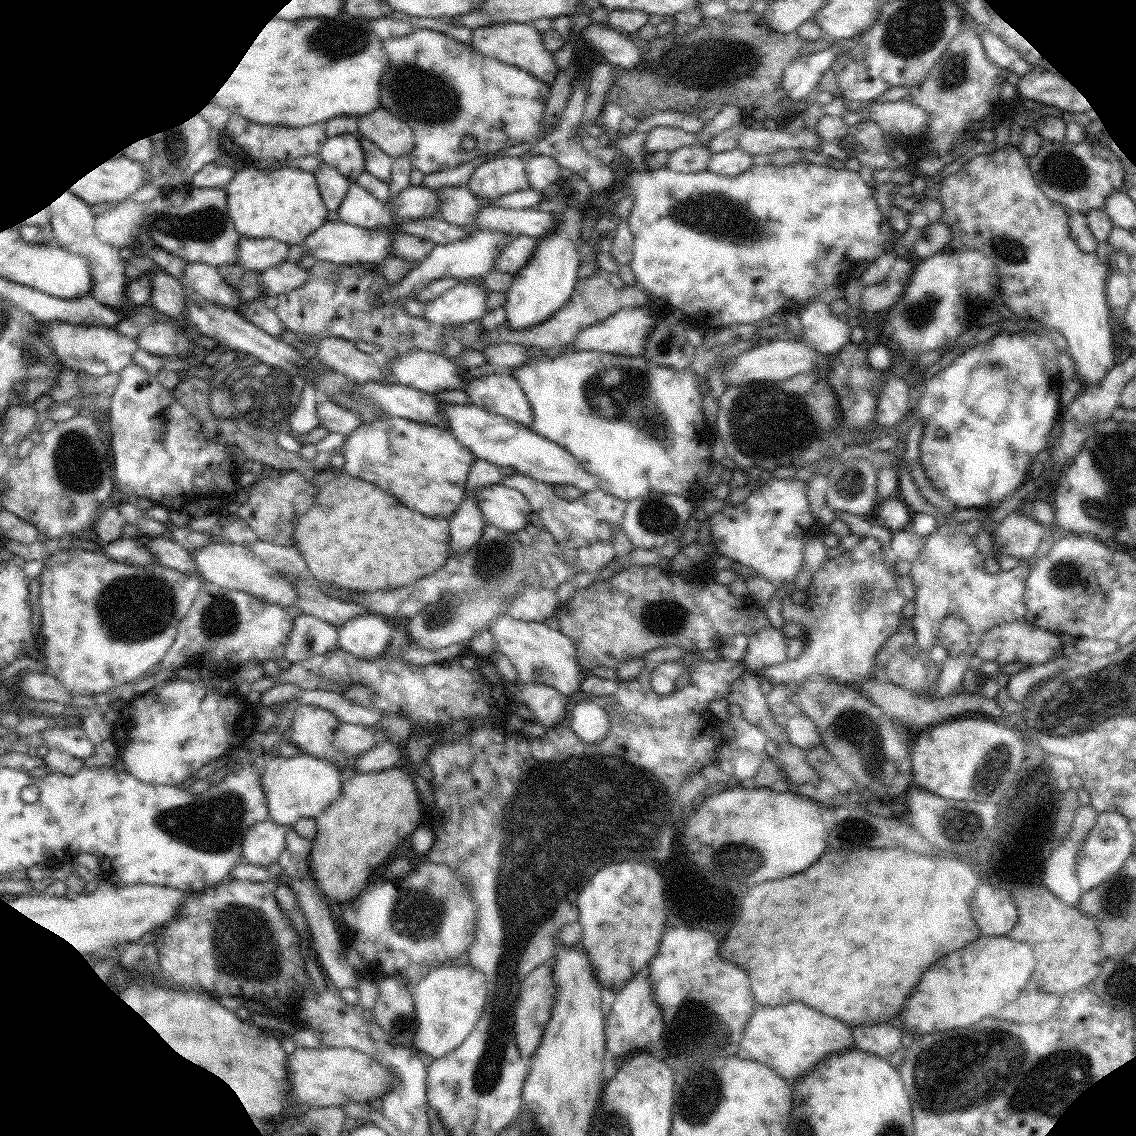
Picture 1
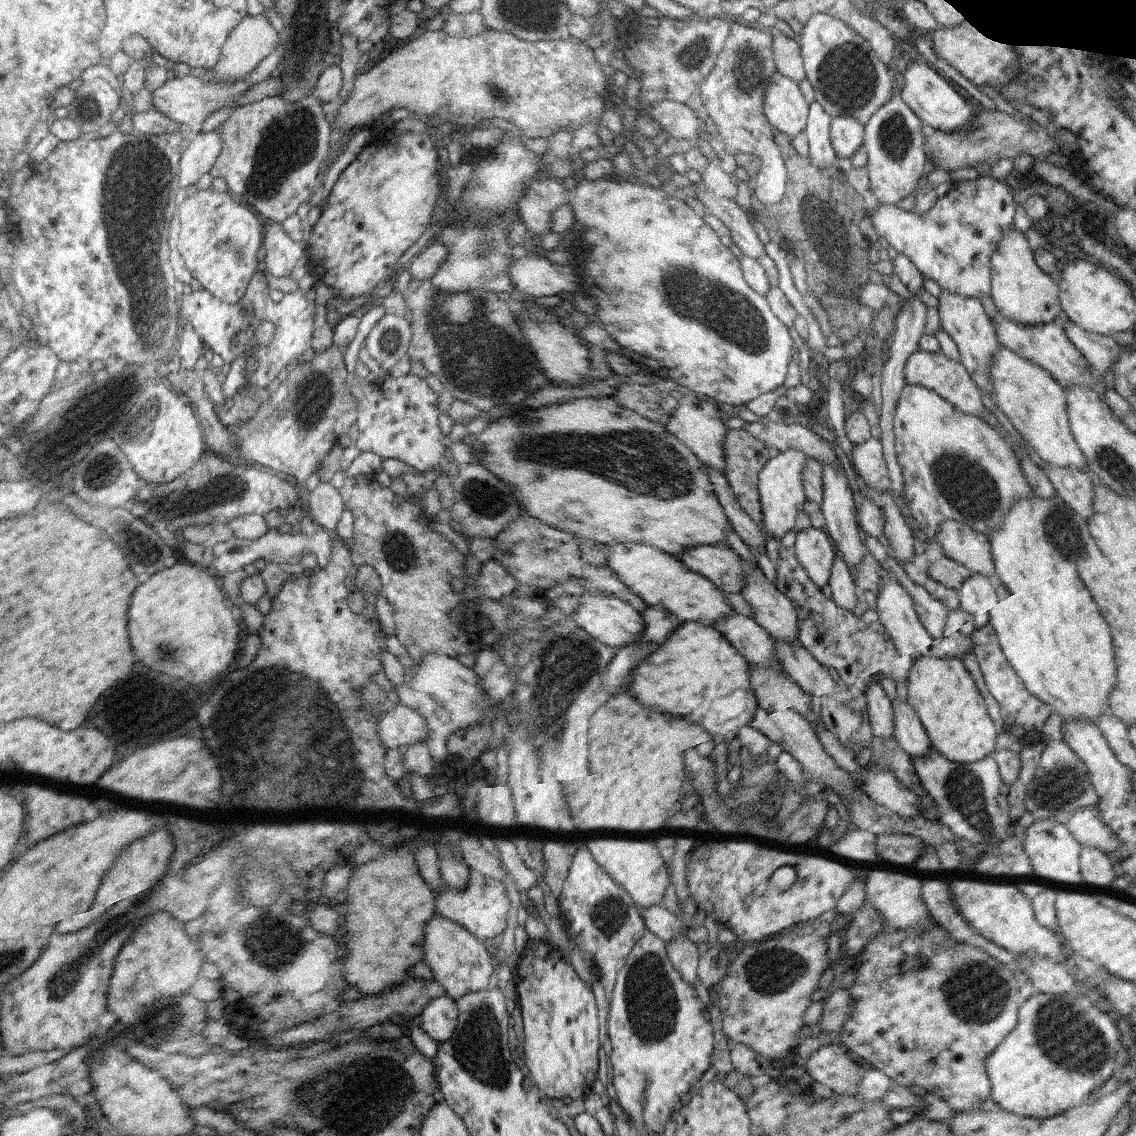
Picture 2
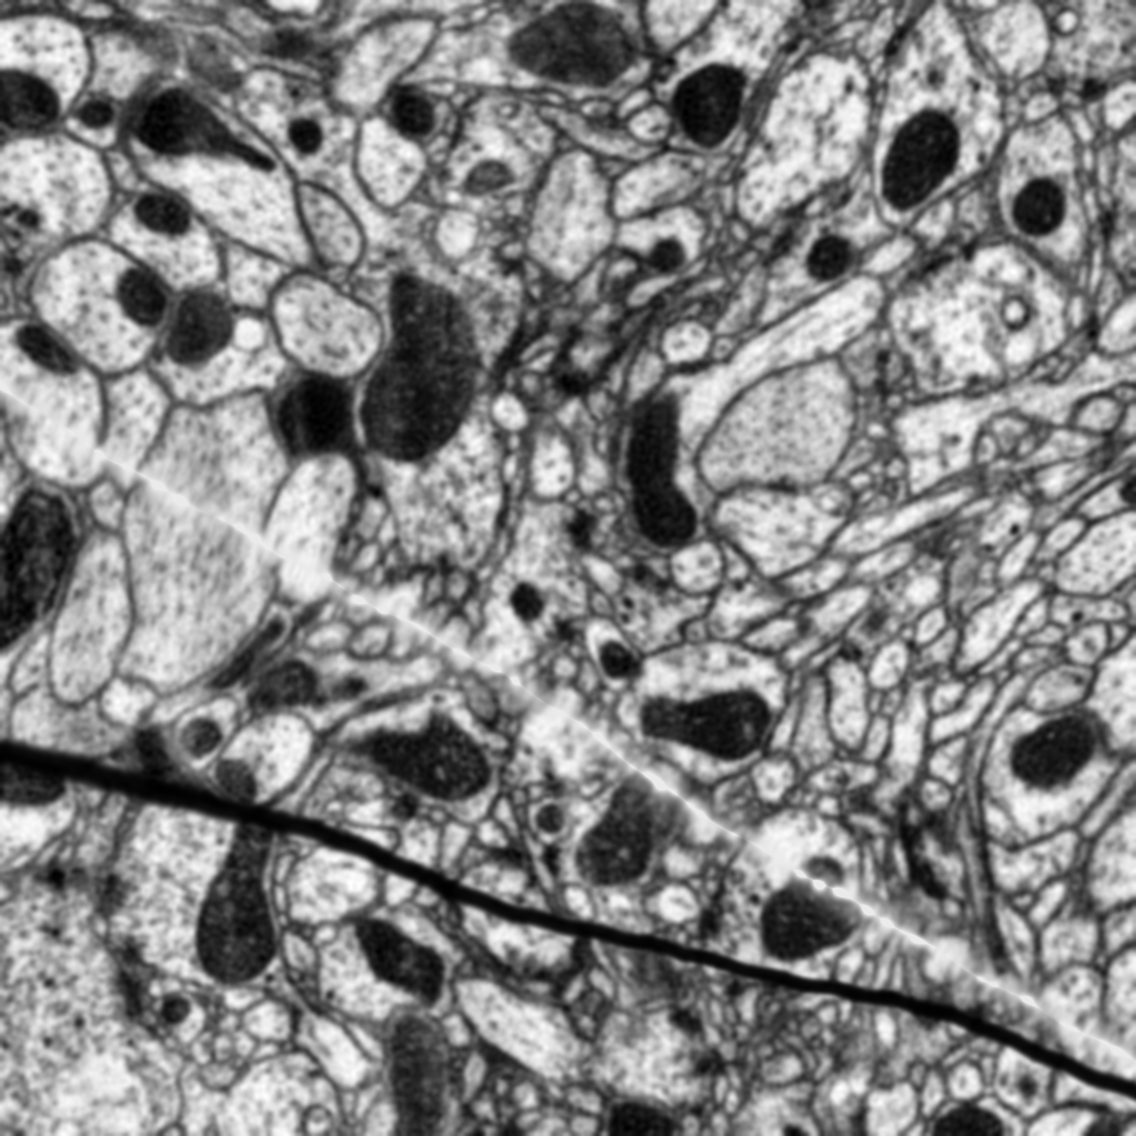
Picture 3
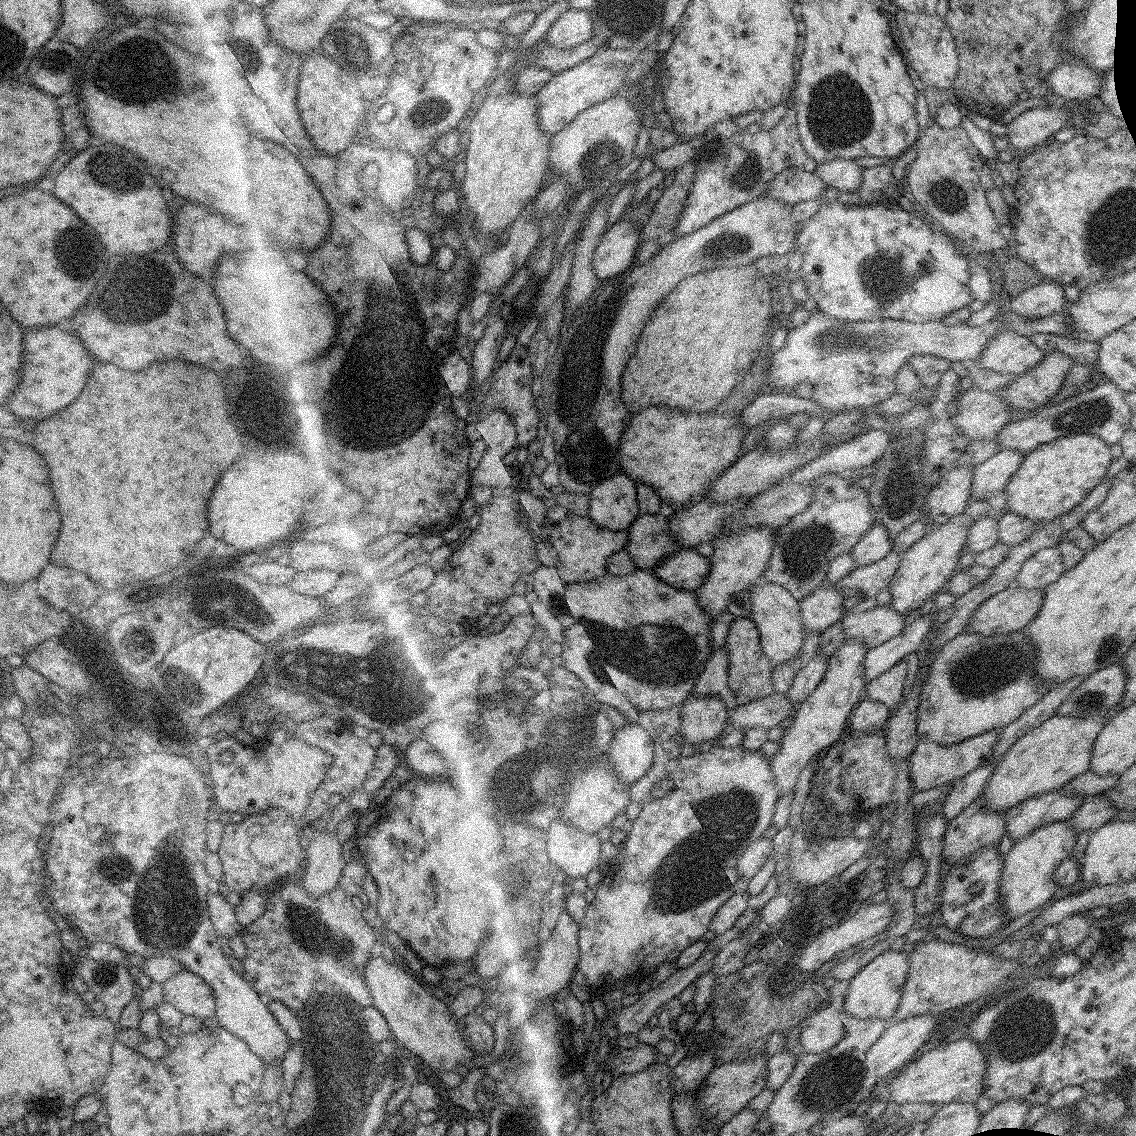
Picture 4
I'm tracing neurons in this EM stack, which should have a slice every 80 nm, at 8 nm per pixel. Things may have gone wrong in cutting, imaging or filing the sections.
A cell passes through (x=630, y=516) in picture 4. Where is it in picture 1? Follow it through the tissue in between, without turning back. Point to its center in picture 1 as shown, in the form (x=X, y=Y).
(x=504, y=507)

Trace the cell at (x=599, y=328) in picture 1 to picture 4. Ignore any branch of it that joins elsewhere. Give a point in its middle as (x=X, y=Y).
(x=702, y=720)

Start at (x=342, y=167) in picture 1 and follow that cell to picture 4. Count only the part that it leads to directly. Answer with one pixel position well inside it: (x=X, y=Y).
(x=1041, y=570)

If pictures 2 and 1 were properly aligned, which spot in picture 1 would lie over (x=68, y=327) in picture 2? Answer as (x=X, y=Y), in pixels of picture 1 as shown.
(x=1122, y=783)

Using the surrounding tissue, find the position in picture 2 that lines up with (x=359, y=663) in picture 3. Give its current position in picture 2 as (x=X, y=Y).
(x=233, y=509)

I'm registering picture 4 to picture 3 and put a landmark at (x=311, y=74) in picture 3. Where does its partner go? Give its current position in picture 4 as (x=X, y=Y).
(x=256, y=0)

